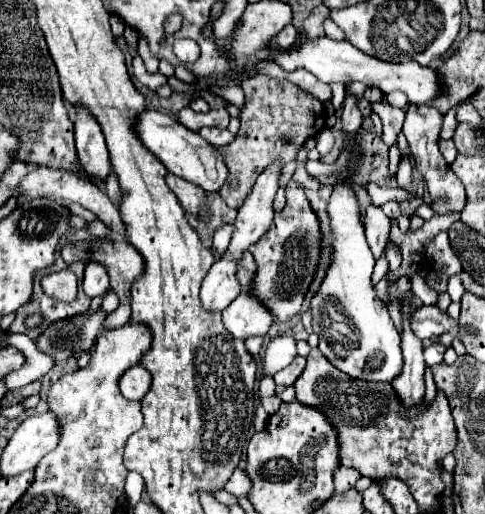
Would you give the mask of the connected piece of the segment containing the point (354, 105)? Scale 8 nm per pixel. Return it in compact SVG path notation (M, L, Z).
M346 91L346 97L344 97L344 103L342 103L340 121L342 121L342 129L346 131L346 135L350 135L350 133L356 135L356 131L360 129L360 125L362 125L362 113L358 109L358 101L356 101L354 93Z

